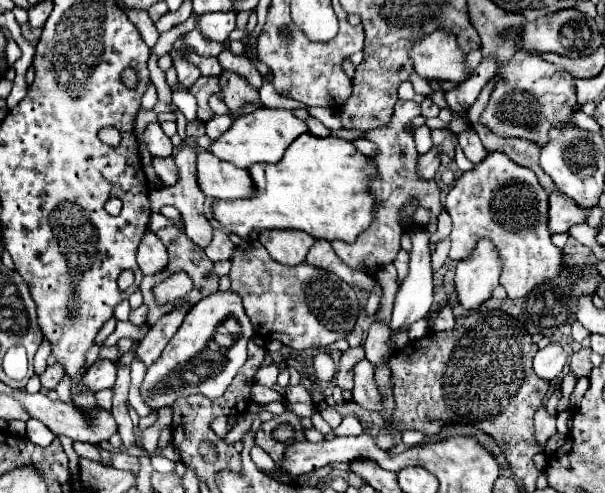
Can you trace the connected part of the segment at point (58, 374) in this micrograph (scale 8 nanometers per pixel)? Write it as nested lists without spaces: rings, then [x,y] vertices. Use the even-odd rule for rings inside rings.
[[[52,364],[52,366],[48,366],[48,368],[44,370],[44,374],[40,376],[40,380],[42,380],[42,386],[44,386],[44,388],[54,390],[62,376],[64,376],[64,368],[62,368],[60,364]]]

